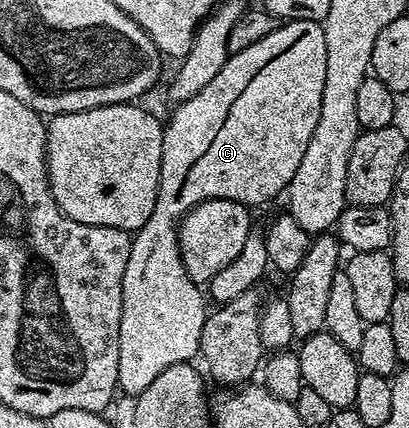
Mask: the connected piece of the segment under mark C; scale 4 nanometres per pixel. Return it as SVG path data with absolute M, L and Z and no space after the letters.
M292 21L282 23L268 37L263 37L261 41L256 41L256 45L248 45L240 53L231 55L226 60L224 69L200 89L194 97L188 101L177 104L173 108L174 112L164 123L162 132L162 160L160 161L160 181L158 182L158 196L156 205L152 209L152 217L144 221L144 225L139 231L133 232L130 240L130 252L128 253L128 266L124 269L124 289L122 290L122 312L120 313L120 357L118 358L118 391L121 394L137 397L164 373L164 369L172 369L172 365L191 362L199 354L200 333L204 329L204 321L208 314L207 296L199 284L194 283L188 277L184 269L184 261L180 257L178 248L178 225L183 217L189 213L196 205L200 205L209 199L227 199L243 203L246 207L257 209L261 203L270 203L278 194L285 192L289 188L292 177L296 177L296 169L300 161L304 158L304 152L308 150L308 141L312 141L312 132L316 130L316 121L320 121L320 101L324 97L324 73L326 72L326 50L324 49L324 29L321 23L312 21Z

